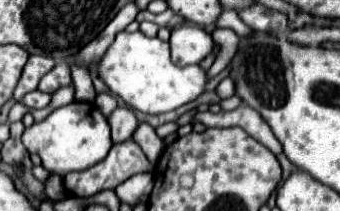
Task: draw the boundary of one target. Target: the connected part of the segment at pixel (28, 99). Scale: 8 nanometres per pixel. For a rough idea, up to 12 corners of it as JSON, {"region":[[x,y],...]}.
{"region":[[42,91],[26,93],[20,103],[30,109],[44,109],[50,95]]}

